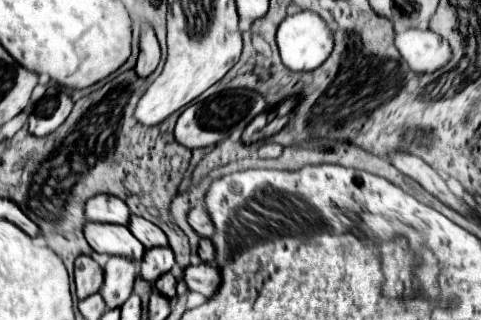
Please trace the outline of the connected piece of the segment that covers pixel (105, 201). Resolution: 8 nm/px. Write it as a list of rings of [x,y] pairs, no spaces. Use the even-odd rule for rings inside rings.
[[[100,193],[86,201],[86,217],[90,221],[100,223],[116,223],[116,225],[128,225],[130,209],[120,197]]]

